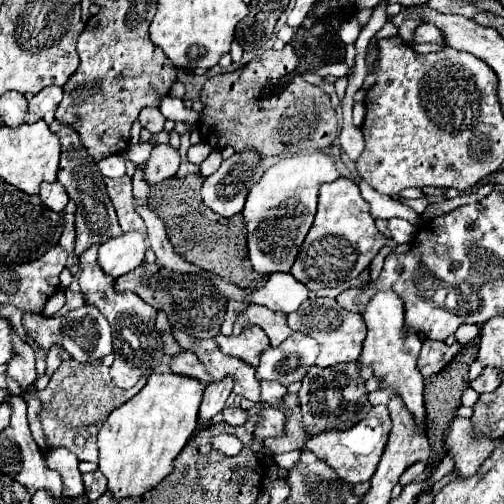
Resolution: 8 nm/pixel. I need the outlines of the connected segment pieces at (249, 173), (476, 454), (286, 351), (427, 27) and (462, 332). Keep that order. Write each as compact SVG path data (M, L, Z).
M254 147L244 149L240 153L234 153L230 159L222 161L222 167L214 175L206 177L206 181L202 185L202 201L214 213L218 213L222 217L232 217L232 215L236 215L236 213L240 213L244 209L244 201L248 197L248 191L250 191L252 183L256 183L262 175L264 175L262 157Z
M456 417L446 435L446 449L450 455L454 455L456 475L458 477L474 475L498 443L500 439L476 441L476 437L472 437L470 419Z
M292 333L284 343L276 349L266 349L260 355L260 365L256 367L258 381L278 381L282 385L290 385L300 381L308 367L318 357L318 343L316 339L304 333Z
M422 23L422 25L416 29L414 35L416 35L416 37L414 37L416 43L440 43L440 45L446 43L446 41L444 41L444 35L440 33L440 29L438 29L436 25L432 25L432 23Z
M460 325L460 329L456 331L456 339L460 343L470 343L480 335L480 327L478 325Z

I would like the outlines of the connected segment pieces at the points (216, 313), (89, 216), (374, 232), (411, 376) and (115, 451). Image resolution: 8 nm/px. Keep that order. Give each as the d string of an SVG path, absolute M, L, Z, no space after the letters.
M144 263L128 273L128 289L158 311L164 311L174 329L180 329L198 339L210 339L220 333L228 301L224 295L220 295L216 285L202 275L176 273L164 269L158 263Z
M54 121L50 125L50 129L54 133L58 133L60 143L62 143L62 159L60 159L60 169L58 169L58 181L66 187L70 199L76 201L78 211L76 211L76 249L74 253L80 255L82 251L86 251L90 245L94 243L104 243L112 237L118 237L120 225L118 225L118 217L114 211L114 205L108 197L106 185L104 185L104 175L98 171L94 159L88 155L86 147L80 143L80 135L76 129L72 129L70 125L58 123Z
M340 177L336 183L326 183L320 187L314 225L306 235L290 273L310 291L338 287L350 279L356 279L384 245L392 245L392 239L376 229L370 215L370 205L362 199L358 185L346 177Z
M384 291L378 293L376 297L372 297L372 301L368 303L368 309L362 313L366 327L368 327L368 335L364 339L364 347L362 347L362 355L360 355L360 365L362 367L374 367L374 375L380 375L384 379L382 387L396 387L396 395L400 395L408 407L408 411L416 417L418 425L424 425L424 399L422 399L422 389L424 389L424 377L420 375L420 371L416 369L416 359L420 355L420 347L422 341L418 335L408 333L408 337L402 335L402 327L404 327L404 305L400 301L400 297L396 297L396 293Z
M152 373L146 387L134 395L130 401L114 409L108 417L108 421L102 425L98 433L98 449L100 449L100 471L108 479L108 491L114 499L124 497L140 497L146 491L152 491L162 479L168 477L174 469L174 459L184 449L192 433L196 431L198 421L198 407L202 401L206 385L200 385L200 381L192 377L180 377L174 373Z

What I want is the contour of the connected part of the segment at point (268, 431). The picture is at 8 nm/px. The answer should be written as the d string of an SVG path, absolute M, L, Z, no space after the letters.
M262 407L260 409L262 415L262 423L256 425L254 435L258 439L266 439L266 437L282 437L284 435L284 427L286 427L286 417L282 411L274 409L274 407Z

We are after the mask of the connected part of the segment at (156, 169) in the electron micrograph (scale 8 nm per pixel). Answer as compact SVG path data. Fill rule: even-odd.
M156 145L150 155L148 169L146 169L148 183L154 185L154 183L174 177L178 171L178 165L180 165L178 151L174 151L170 145Z

